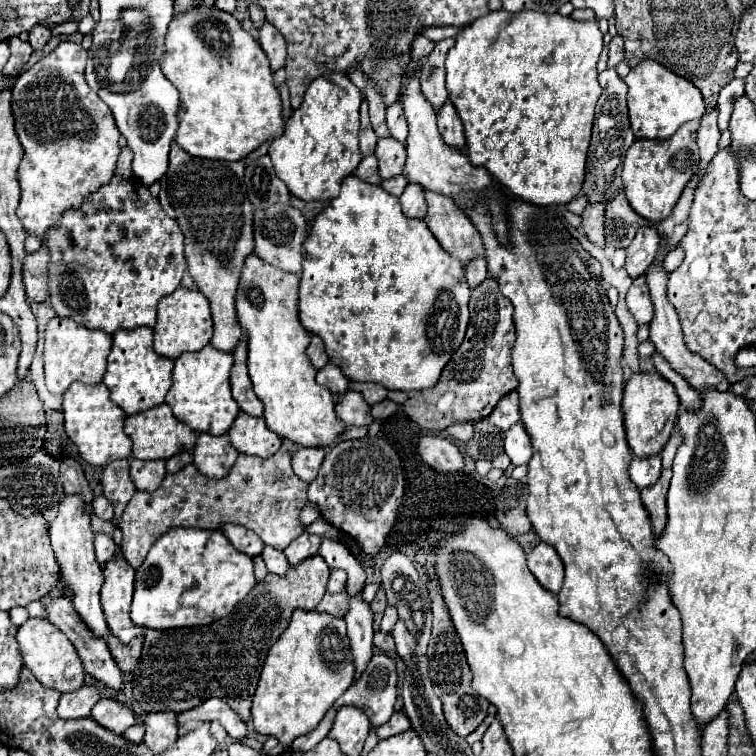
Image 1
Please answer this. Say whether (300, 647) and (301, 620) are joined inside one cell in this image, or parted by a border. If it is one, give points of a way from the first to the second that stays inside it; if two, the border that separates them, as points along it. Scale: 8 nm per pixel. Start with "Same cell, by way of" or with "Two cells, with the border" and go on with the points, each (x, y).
Same cell, by way of (304, 634)

